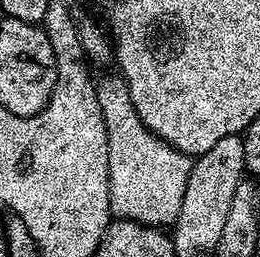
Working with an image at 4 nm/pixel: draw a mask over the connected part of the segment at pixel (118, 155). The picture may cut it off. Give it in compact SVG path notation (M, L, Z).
M112 73L105 80L97 83L97 96L99 97L99 109L103 109L103 117L107 125L107 161L109 162L109 209L117 219L130 219L136 223L142 223L145 227L155 227L158 229L168 228L177 222L179 217L179 209L183 205L183 193L187 190L187 177L189 176L189 168L191 166L190 156L184 155L182 151L174 149L172 143L164 143L155 133L151 133L143 125L143 121L139 117L139 113L135 109L135 105L131 99L129 86L125 84L125 80L120 74Z

